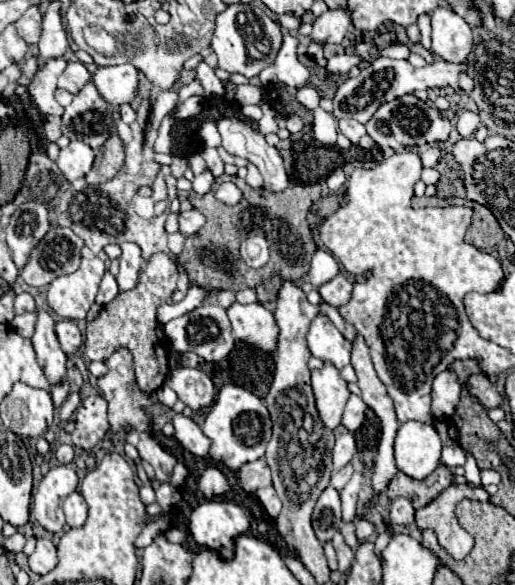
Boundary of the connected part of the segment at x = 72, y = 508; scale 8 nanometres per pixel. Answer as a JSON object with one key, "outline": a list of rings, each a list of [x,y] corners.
{"outline":[[[73,492],[65,504],[63,504],[63,510],[65,510],[65,518],[67,518],[67,526],[69,528],[81,528],[87,520],[87,504],[83,500],[83,496],[79,492]]]}

